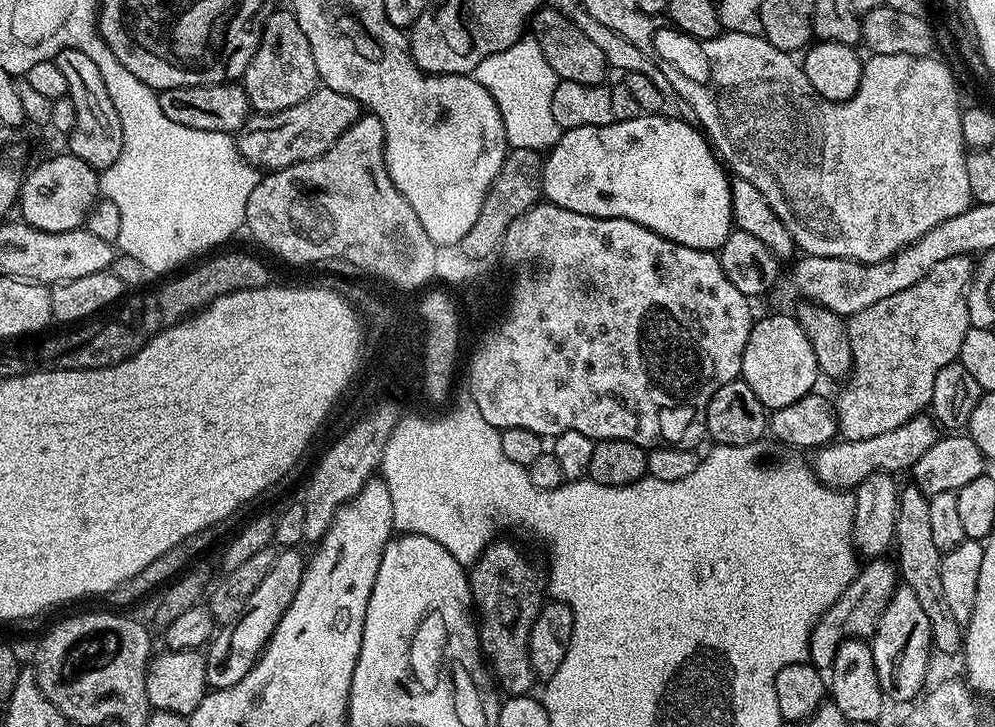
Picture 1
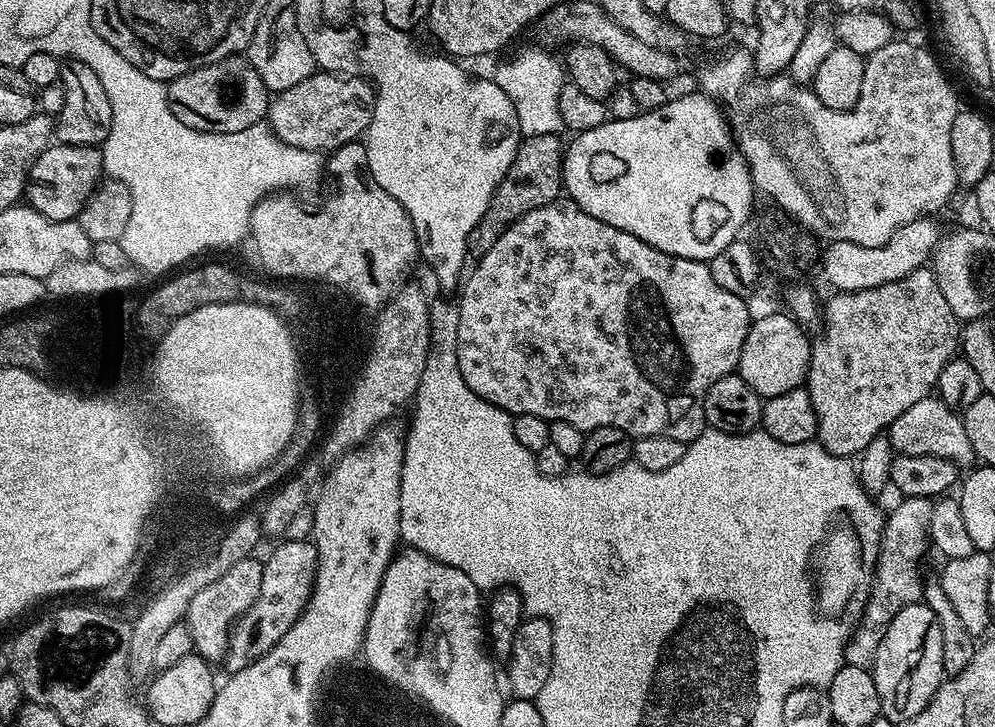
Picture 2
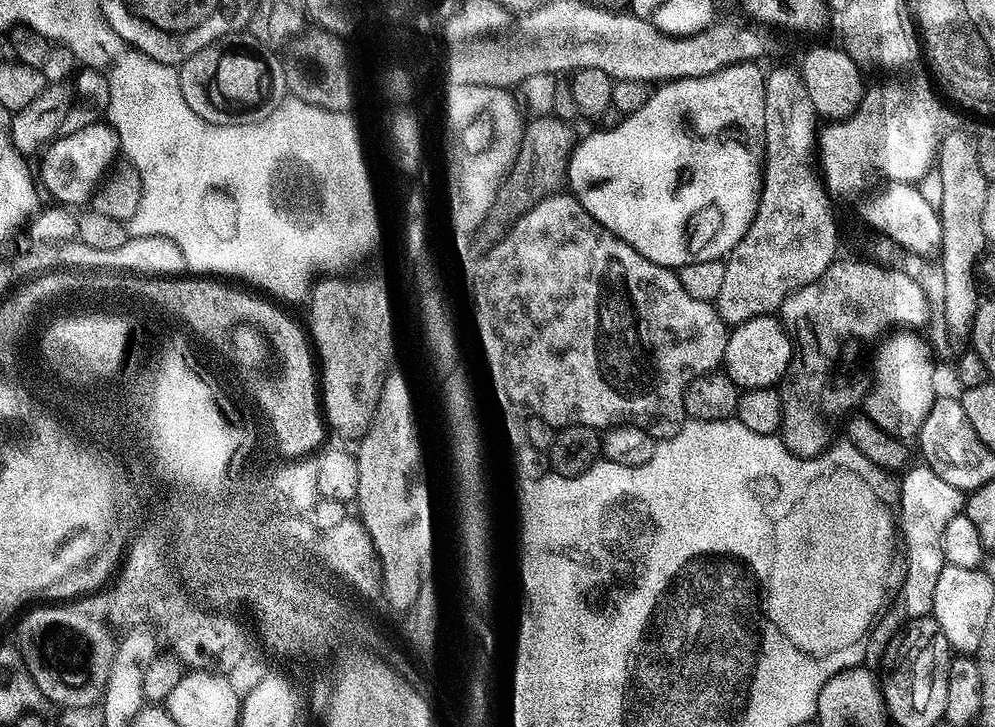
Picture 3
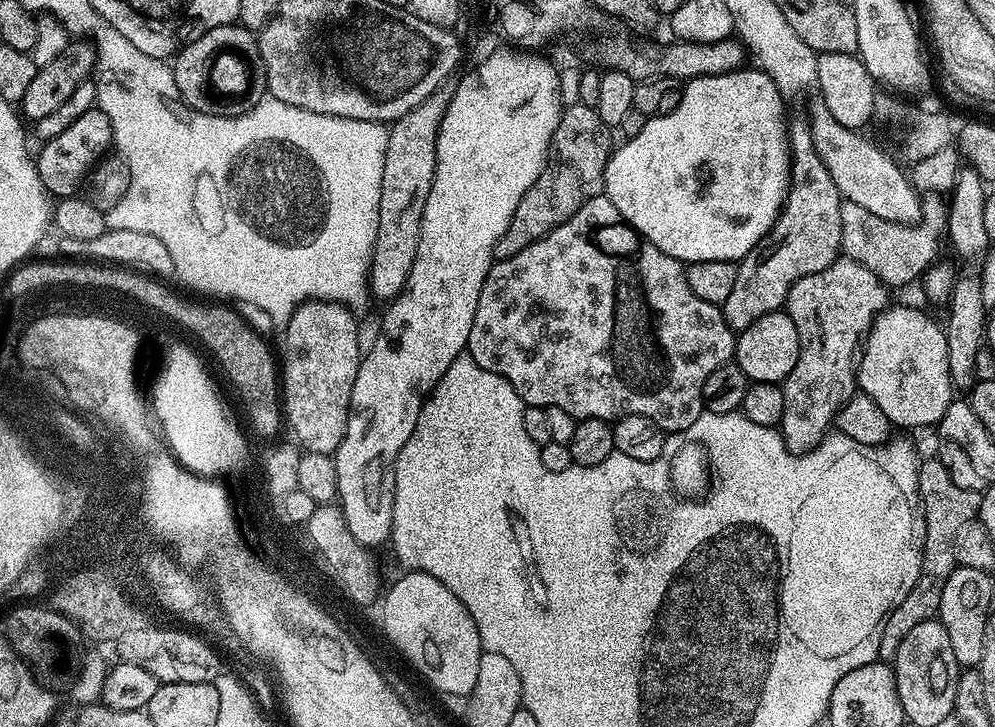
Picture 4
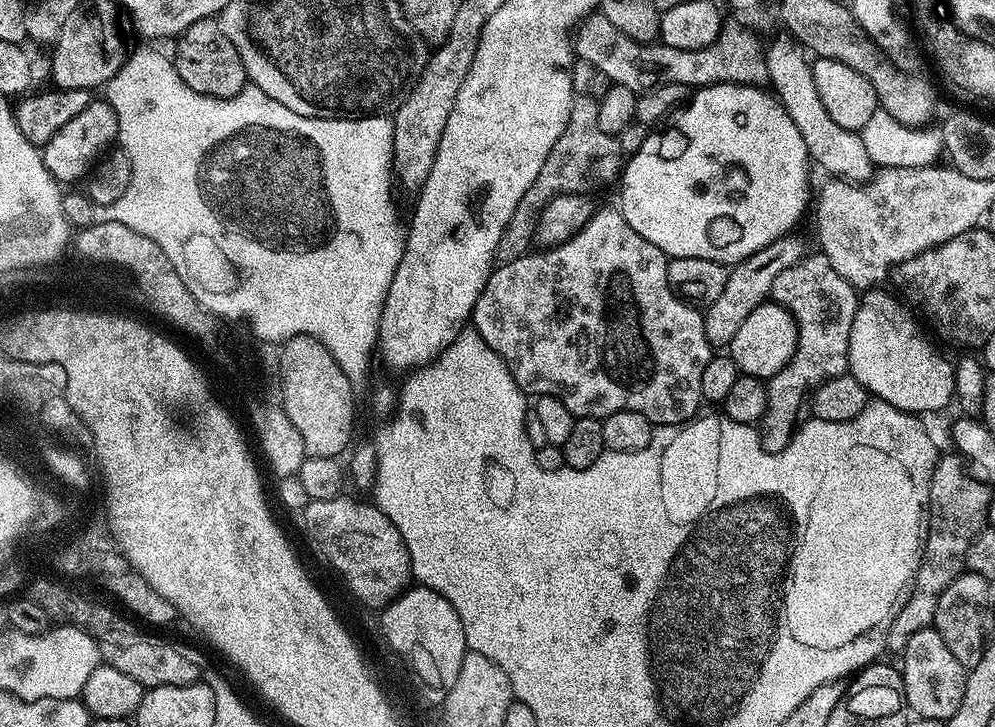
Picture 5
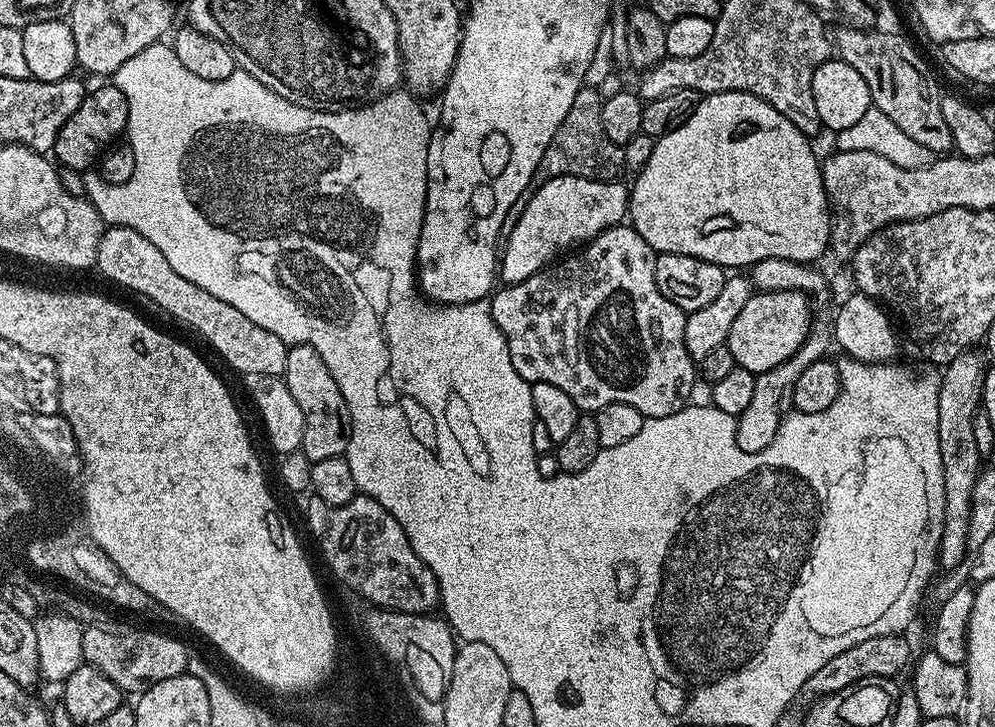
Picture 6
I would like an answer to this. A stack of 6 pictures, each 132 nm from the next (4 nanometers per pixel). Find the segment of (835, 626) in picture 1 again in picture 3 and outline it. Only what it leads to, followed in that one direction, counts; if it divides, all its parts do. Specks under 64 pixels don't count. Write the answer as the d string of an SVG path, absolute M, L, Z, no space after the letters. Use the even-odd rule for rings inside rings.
M917 464L903 475L904 481L898 484L898 536L902 541L904 581L900 583L898 599L891 609L892 616L885 615L868 635L864 645L864 656L867 659L876 660L880 655L883 657L908 621L932 615L934 585L938 583L938 574L942 574L945 566L942 533L950 518L963 513L966 503L965 493L950 486L950 482L938 478L938 474L934 474L934 470L930 470L927 464Z

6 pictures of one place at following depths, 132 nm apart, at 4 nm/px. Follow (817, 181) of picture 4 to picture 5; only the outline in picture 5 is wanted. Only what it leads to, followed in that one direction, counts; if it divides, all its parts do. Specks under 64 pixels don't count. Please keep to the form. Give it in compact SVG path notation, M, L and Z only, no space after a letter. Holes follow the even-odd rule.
M789 234L780 240L770 242L770 246L758 250L753 256L747 256L729 271L722 294L718 294L718 298L714 298L714 302L703 309L704 330L713 349L724 350L731 345L734 334L738 334L742 322L746 322L746 318L754 314L756 307L771 297L774 278L782 270L786 270L786 266L794 266L794 262L801 260L805 254L803 242L796 234Z

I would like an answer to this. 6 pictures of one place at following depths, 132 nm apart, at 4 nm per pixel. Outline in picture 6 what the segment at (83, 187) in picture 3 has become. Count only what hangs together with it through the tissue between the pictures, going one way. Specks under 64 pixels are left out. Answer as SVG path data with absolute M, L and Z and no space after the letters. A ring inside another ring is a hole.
M104 82L101 84L104 84L101 88L96 88L93 92L91 89L91 91L85 95L84 101L78 106L78 110L74 110L74 114L70 114L70 118L66 118L62 130L58 130L58 138L54 142L54 146L51 150L51 155L54 157L57 165L72 168L75 171L83 173L91 164L93 167L93 165L99 161L102 153L113 141L125 135L128 126L126 98L122 94L122 90L116 88L115 83Z

